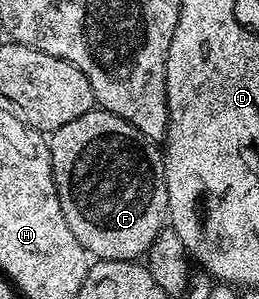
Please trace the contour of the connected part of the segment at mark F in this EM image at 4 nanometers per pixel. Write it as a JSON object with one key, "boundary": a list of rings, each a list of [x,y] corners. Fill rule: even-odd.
{"boundary":[[[101,107],[88,110],[84,115],[80,115],[80,119],[72,119],[72,123],[64,123],[64,127],[49,134],[48,144],[56,191],[60,195],[60,207],[64,211],[64,219],[72,231],[72,235],[76,235],[76,239],[80,239],[80,247],[84,247],[91,258],[99,261],[138,261],[145,258],[148,247],[152,247],[152,243],[160,235],[160,231],[167,228],[168,225],[168,187],[164,179],[163,150],[149,137],[136,131],[136,127],[132,127],[124,119],[120,119],[116,114]]]}

